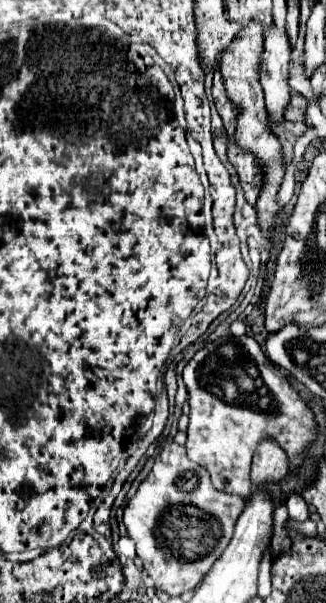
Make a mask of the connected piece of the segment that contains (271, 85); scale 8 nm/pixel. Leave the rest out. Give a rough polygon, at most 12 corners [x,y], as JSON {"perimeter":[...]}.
{"perimeter":[[265,27],[261,85],[269,117],[289,103],[287,31]]}

